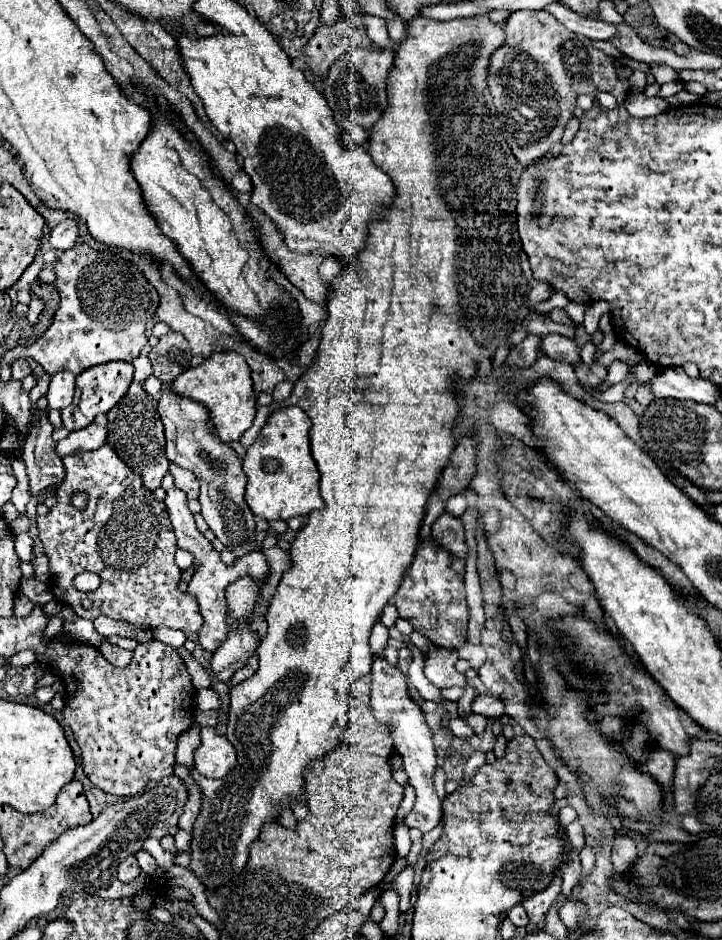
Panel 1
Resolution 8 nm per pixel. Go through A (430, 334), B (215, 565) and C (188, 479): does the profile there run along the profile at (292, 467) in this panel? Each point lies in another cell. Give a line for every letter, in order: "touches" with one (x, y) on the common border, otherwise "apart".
A: touches (312, 455)
B: apart
C: apart

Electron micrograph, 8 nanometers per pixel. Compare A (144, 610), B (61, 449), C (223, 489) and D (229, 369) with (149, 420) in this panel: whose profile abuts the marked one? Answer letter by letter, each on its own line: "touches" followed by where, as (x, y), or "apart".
A: touches (129, 467)
B: touches (106, 434)
C: touches (164, 448)
D: apart

